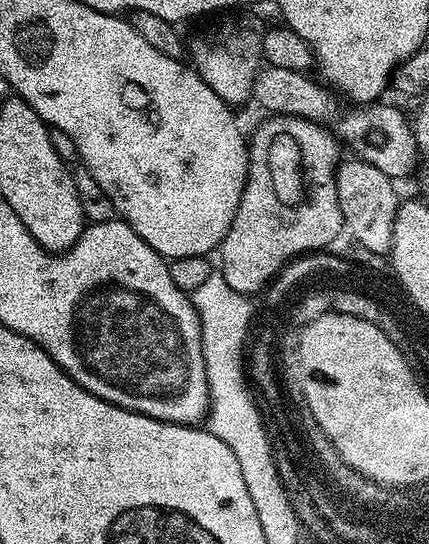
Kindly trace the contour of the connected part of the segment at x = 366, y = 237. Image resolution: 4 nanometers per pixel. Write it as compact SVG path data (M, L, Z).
M359 159L351 160L345 160L336 170L338 207L342 207L347 236L352 236L365 249L365 254L391 254L394 221L402 200L401 194L396 194L397 182L370 163Z

